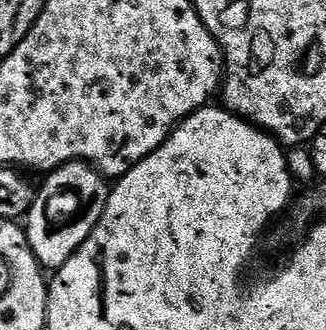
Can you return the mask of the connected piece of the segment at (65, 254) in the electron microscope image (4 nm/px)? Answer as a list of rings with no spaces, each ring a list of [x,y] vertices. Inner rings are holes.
[[[81,161],[57,167],[56,170],[49,172],[45,179],[46,184],[42,188],[40,186],[37,188],[37,205],[26,214],[24,228],[28,244],[31,246],[32,253],[37,257],[39,265],[43,269],[57,269],[63,267],[77,253],[80,245],[84,245],[84,241],[88,241],[92,229],[96,229],[106,208],[110,187],[107,176],[103,175],[97,167]],[[65,191],[78,195],[78,211],[72,212],[67,219],[62,219],[59,223],[53,223],[50,220],[50,211],[46,206],[49,205],[50,199],[64,194]]]

